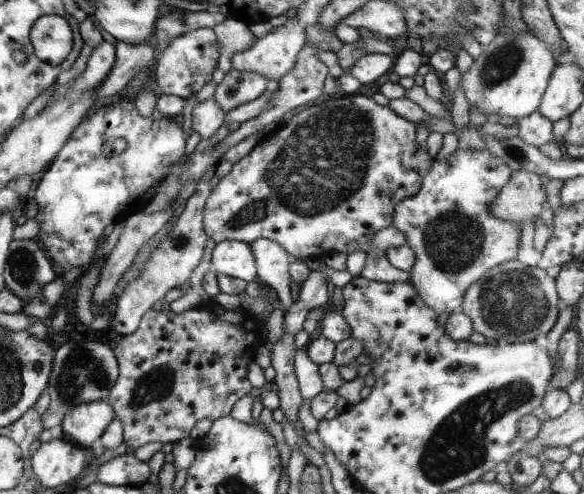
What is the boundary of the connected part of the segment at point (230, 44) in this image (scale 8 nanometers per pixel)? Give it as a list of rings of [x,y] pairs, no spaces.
[[[229,16],[220,24],[213,26],[212,30],[216,35],[218,46],[221,47],[217,58],[217,69],[222,73],[229,72],[231,70],[230,56],[234,52],[248,50],[253,35],[243,22]]]

